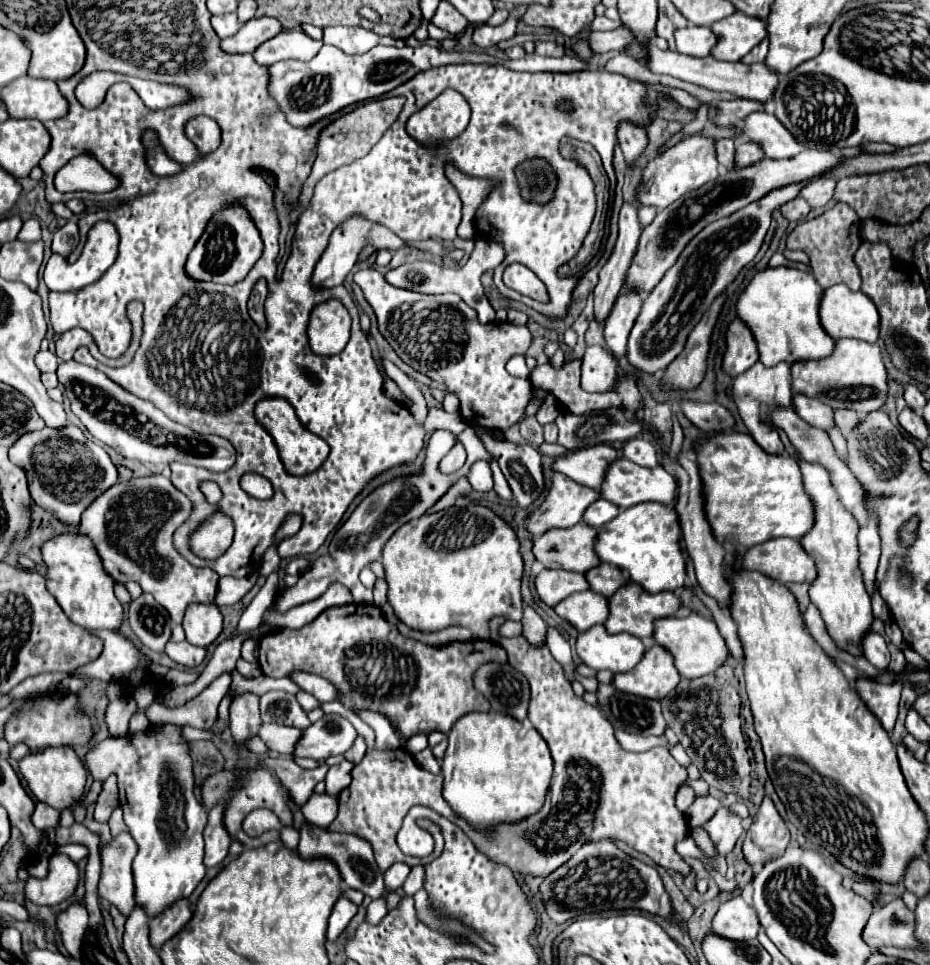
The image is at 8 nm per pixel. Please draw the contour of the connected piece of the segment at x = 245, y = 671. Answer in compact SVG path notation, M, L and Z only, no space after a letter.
M243 658L237 660L237 670L239 670L239 674L245 676L245 678L257 678L257 676L261 676L261 668L259 668L257 664L245 662Z

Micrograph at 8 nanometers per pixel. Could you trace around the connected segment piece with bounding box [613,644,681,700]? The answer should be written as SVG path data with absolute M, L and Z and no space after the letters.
M659 644L645 650L641 662L629 670L613 676L613 686L625 690L625 694L637 694L639 698L665 698L679 682L679 672L673 666L673 656Z

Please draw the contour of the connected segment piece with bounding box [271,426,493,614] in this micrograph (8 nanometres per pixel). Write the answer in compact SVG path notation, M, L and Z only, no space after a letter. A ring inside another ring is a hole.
M468 426L457 437L449 430L434 432L427 443L425 451L426 458L423 466L421 466L421 472L411 474L407 478L395 478L391 482L385 482L385 484L377 486L369 496L365 496L363 502L359 502L359 506L351 512L351 516L335 530L333 540L329 544L329 556L315 560L311 570L307 570L307 574L301 574L293 588L283 588L281 594L275 596L275 600L271 604L271 610L279 612L279 614L285 614L293 606L301 606L305 602L317 600L327 590L327 586L331 582L341 582L347 588L351 588L353 600L357 604L373 604L373 592L359 582L361 568L381 556L383 544L391 538L391 534L399 526L403 526L409 520L415 520L415 518L423 516L423 512L427 508L431 508L459 478L466 477L470 471L471 464L475 460L483 459L490 463L493 457L486 451L482 442L476 436L474 428L471 426ZM457 442L460 442L465 448L467 453L466 462L460 472L455 472L453 476L443 476L439 472L438 464L454 446L454 443Z

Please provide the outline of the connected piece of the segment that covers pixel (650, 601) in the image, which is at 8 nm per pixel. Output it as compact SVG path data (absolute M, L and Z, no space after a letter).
M629 582L629 584L621 586L621 590L617 590L617 594L613 594L609 598L609 618L605 622L605 628L609 630L609 634L627 632L637 638L649 638L653 632L653 620L673 616L677 612L677 608L679 608L679 598L673 592L649 594L641 586Z

